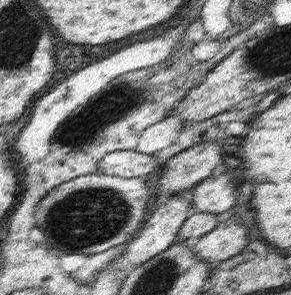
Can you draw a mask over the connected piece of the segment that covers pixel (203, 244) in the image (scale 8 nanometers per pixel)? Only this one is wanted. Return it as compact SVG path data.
M231 217L203 235L193 247L193 252L200 259L217 266L238 255L246 247L246 243L246 229L238 223L236 217Z

